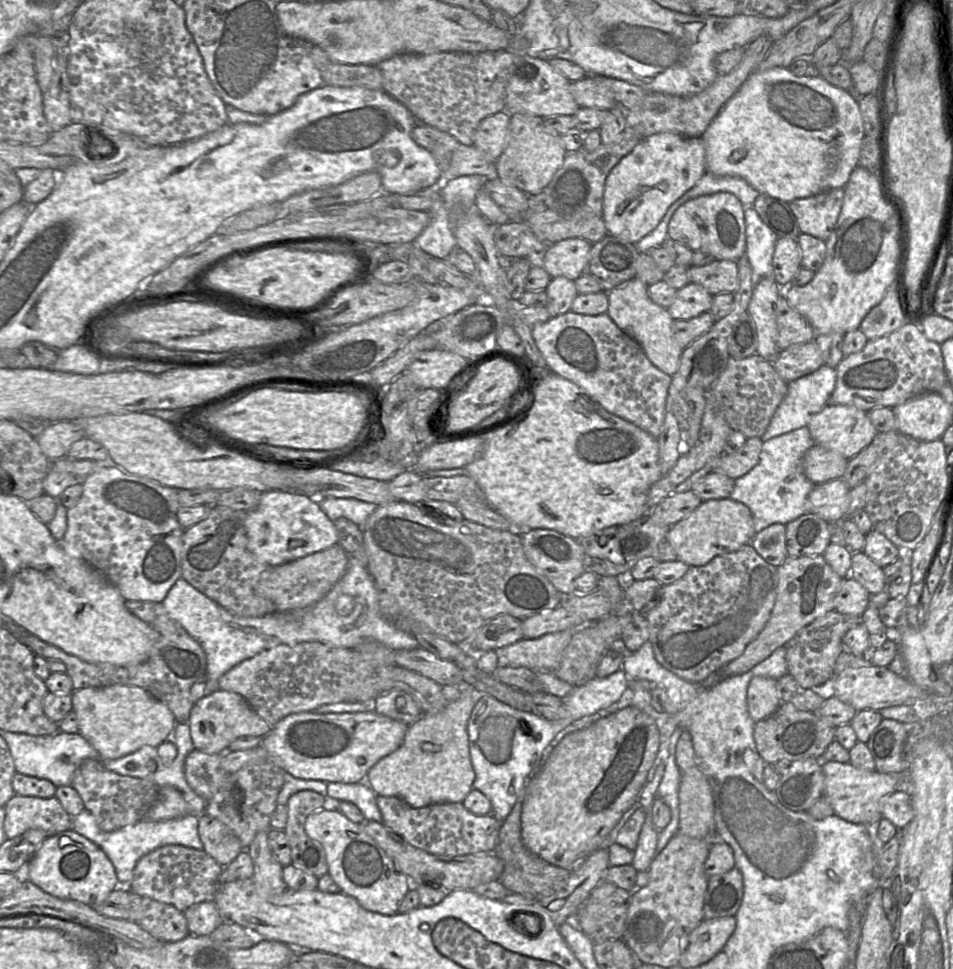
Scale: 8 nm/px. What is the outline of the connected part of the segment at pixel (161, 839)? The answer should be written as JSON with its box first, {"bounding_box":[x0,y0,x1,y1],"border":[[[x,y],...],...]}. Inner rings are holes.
{"bounding_box":[72,810,203,888],"border":[[[84,810],[72,818],[72,831],[84,836],[98,845],[112,862],[118,878],[118,887],[128,888],[138,861],[145,855],[167,845],[180,845],[196,850],[203,850],[198,834],[199,816],[187,815],[162,822],[142,819],[117,831],[103,832],[97,826],[91,813]]]}

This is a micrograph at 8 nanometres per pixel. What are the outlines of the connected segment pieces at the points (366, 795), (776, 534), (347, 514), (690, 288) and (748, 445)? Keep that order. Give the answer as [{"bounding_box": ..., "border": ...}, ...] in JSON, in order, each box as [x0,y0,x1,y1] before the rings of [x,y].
[{"bounding_box":[327,783,382,822],"border":[[[327,783],[327,796],[355,804],[367,821],[382,822],[377,806],[377,794],[366,783]]]},{"bounding_box":[751,523,788,567],"border":[[[776,523],[766,527],[755,534],[751,545],[767,563],[778,567],[788,557],[786,525]]]},{"bounding_box":[315,497,377,527],"border":[[[327,497],[325,499],[315,499],[321,509],[335,521],[339,518],[346,518],[356,525],[363,527],[367,519],[376,510],[377,506],[353,498]]]},{"bounding_box":[667,282,713,320],"border":[[[689,282],[677,290],[674,301],[667,310],[674,320],[687,320],[708,312],[712,301],[713,295],[704,287]]]},{"bounding_box":[715,438,763,480],"border":[[[748,438],[743,447],[734,454],[722,454],[717,460],[715,471],[733,480],[747,474],[759,462],[763,442],[760,438]]]}]

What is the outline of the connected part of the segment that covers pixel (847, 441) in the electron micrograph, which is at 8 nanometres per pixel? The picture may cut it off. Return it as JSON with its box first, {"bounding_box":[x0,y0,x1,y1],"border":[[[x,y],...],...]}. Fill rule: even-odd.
{"bounding_box":[807,404,877,460],"border":[[[827,404],[812,417],[807,427],[815,445],[836,452],[847,460],[866,448],[877,434],[867,413],[848,405]]]}

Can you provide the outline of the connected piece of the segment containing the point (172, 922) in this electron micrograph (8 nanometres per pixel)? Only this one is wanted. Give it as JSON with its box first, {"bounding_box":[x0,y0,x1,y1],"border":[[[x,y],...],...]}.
{"bounding_box":[129,893,190,943],"border":[[[131,893],[129,921],[160,942],[172,943],[190,935],[184,913],[174,906]]]}

